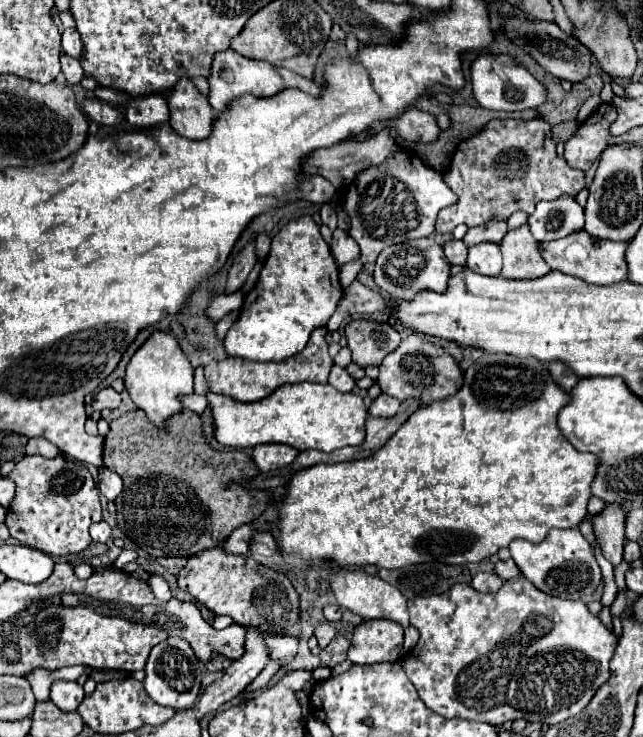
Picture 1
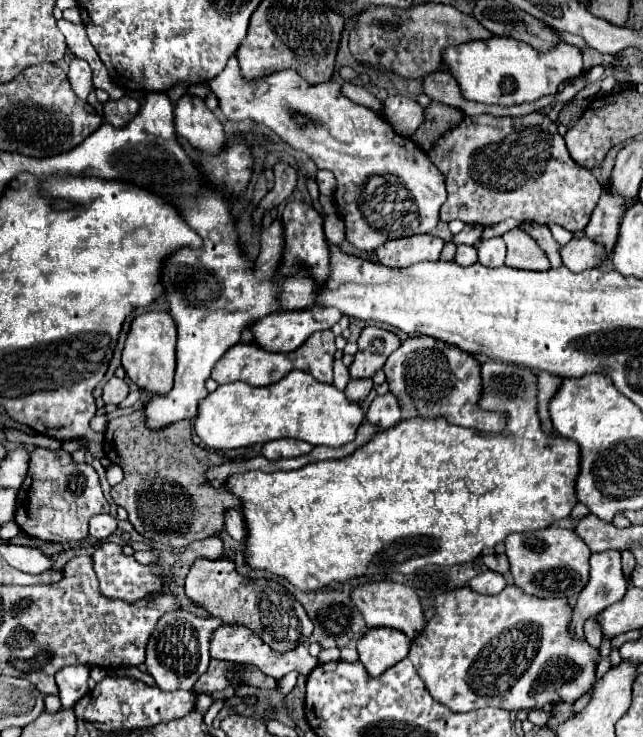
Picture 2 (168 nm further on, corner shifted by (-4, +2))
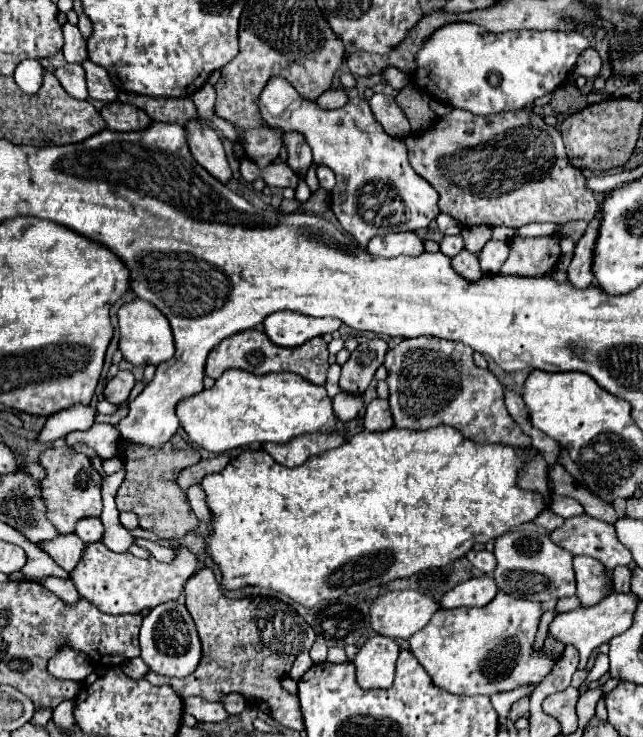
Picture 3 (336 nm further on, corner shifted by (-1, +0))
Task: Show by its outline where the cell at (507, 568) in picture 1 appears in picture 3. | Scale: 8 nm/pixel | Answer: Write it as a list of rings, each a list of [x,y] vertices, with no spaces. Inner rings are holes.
[[[470,550],[466,554],[466,558],[470,560],[470,564],[474,564],[476,568],[480,568],[486,574],[492,574],[496,570],[496,558],[494,558],[492,552],[486,552],[486,550],[476,552],[476,550]]]

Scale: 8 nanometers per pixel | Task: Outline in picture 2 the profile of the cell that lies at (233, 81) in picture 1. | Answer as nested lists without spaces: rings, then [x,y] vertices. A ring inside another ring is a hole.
[[[231,56],[229,62],[227,62],[227,66],[225,66],[225,70],[209,82],[209,88],[211,88],[213,94],[219,98],[219,108],[221,108],[221,112],[225,114],[227,120],[233,120],[233,122],[237,122],[237,120],[253,120],[253,122],[265,124],[265,126],[271,128],[283,142],[287,142],[287,144],[293,146],[295,150],[305,152],[305,154],[317,164],[317,168],[325,168],[325,170],[331,170],[331,172],[335,174],[335,178],[337,178],[337,190],[335,190],[335,196],[333,196],[333,198],[335,198],[339,216],[341,216],[343,222],[345,222],[345,236],[347,236],[347,240],[349,240],[351,244],[355,244],[355,248],[365,250],[365,252],[373,252],[373,250],[377,250],[381,244],[385,244],[387,240],[403,238],[403,236],[413,236],[413,234],[425,234],[425,232],[431,232],[431,230],[437,226],[437,222],[439,222],[439,208],[441,208],[441,204],[443,204],[445,198],[447,198],[445,180],[443,180],[441,172],[429,162],[429,158],[425,156],[425,152],[419,150],[419,146],[417,146],[411,138],[403,138],[403,136],[399,136],[397,132],[393,132],[393,128],[391,128],[389,122],[383,118],[383,114],[379,114],[379,112],[375,112],[375,110],[371,110],[371,108],[367,108],[367,106],[355,104],[355,102],[351,102],[349,98],[345,98],[345,96],[339,92],[339,90],[341,90],[339,84],[335,84],[335,82],[323,82],[323,84],[311,86],[311,84],[305,84],[305,80],[303,80],[297,72],[291,72],[291,70],[281,70],[281,72],[275,72],[275,74],[265,76],[265,78],[261,78],[261,80],[247,82],[247,80],[241,78],[237,58]],[[299,118],[305,118],[307,122],[305,122],[305,124],[299,124],[299,122],[297,122]]]

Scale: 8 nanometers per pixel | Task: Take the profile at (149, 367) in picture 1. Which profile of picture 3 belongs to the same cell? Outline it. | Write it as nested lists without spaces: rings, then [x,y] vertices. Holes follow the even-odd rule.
[[[132,300],[118,310],[118,324],[120,324],[120,352],[124,360],[132,366],[160,366],[174,356],[174,340],[172,328],[168,318],[150,302],[146,300]]]

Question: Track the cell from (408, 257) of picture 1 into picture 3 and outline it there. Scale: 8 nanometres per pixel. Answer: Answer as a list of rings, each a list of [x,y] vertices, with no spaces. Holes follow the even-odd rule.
[[[414,232],[402,234],[388,234],[386,238],[374,238],[368,244],[368,252],[372,256],[420,256],[424,254],[424,240],[418,238]]]

